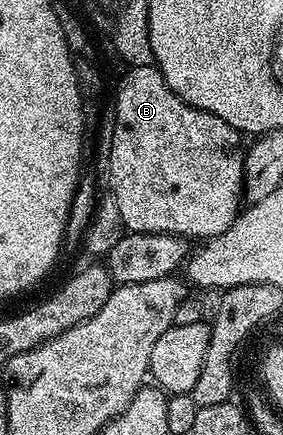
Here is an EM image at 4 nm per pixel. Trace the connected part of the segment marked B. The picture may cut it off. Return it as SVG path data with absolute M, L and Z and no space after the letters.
M155 64L133 65L127 70L128 74L120 81L120 86L116 89L116 114L112 117L112 146L108 149L108 186L107 188L114 195L118 203L118 212L122 215L122 223L125 230L130 233L169 233L179 237L189 239L207 239L217 237L226 231L234 223L242 209L242 198L244 195L244 154L245 150L240 149L242 134L230 127L226 119L218 119L210 111L202 111L198 107L188 105L166 83L166 79L160 74Z

